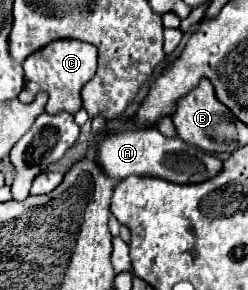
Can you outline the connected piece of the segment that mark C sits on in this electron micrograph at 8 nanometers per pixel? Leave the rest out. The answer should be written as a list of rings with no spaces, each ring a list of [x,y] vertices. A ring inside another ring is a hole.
[[[55,40],[41,50],[33,52],[25,62],[25,86],[19,94],[21,102],[33,102],[37,92],[47,92],[49,102],[45,110],[49,114],[69,112],[75,114],[81,110],[81,88],[95,76],[97,70],[97,48],[81,40]]]

